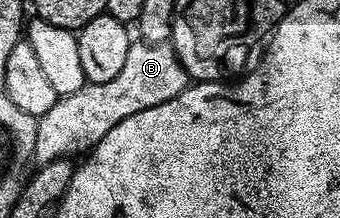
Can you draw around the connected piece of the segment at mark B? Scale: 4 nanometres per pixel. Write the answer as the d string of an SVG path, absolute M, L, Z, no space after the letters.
M133 41L130 52L126 52L126 64L122 64L122 72L118 72L114 80L106 80L106 84L88 82L78 88L78 92L57 97L54 108L50 108L46 116L36 119L33 159L43 164L72 154L83 155L100 143L114 124L122 124L122 120L134 116L134 112L174 100L189 82L184 65L168 42Z

